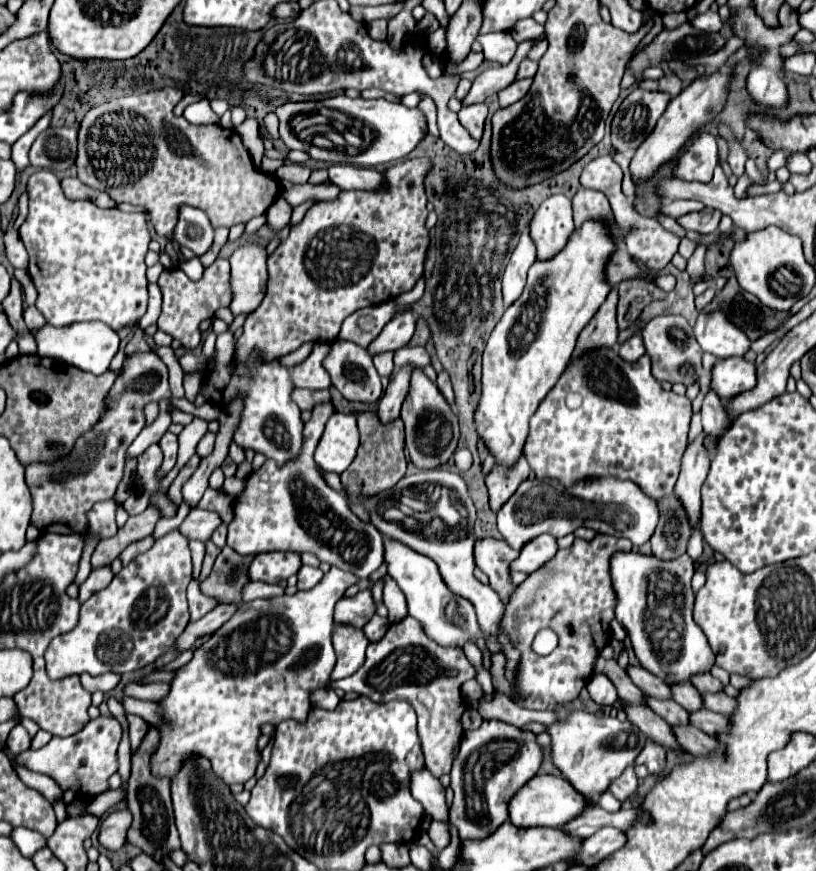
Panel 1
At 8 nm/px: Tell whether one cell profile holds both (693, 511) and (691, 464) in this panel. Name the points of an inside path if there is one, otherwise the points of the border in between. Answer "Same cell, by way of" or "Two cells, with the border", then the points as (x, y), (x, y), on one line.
Same cell, by way of (690, 487)

